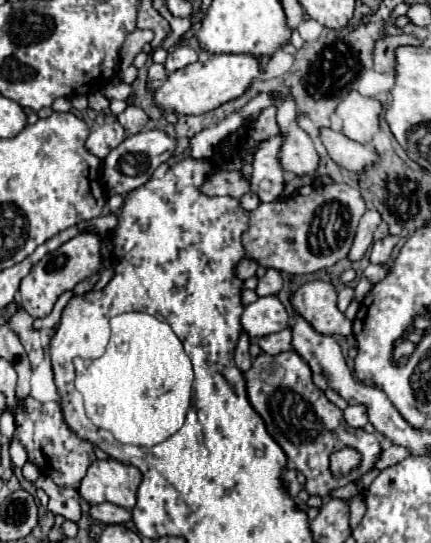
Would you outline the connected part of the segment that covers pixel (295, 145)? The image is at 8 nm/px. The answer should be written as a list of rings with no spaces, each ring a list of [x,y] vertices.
[[[287,99],[277,109],[277,123],[283,131],[283,145],[279,151],[283,169],[295,175],[311,175],[317,169],[319,155],[311,137],[297,125],[293,99]]]

